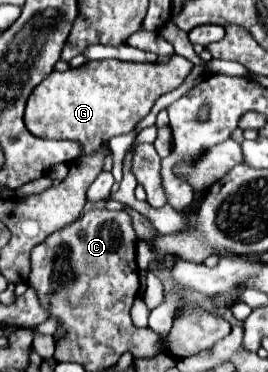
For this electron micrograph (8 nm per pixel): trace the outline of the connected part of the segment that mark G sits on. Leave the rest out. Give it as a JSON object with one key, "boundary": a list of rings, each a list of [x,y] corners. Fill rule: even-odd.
{"boundary":[[[174,56],[170,58],[166,64],[140,64],[140,62],[122,62],[122,60],[90,60],[86,64],[82,64],[80,68],[70,68],[66,72],[52,72],[48,74],[30,94],[28,102],[26,102],[26,112],[24,112],[24,122],[30,133],[40,138],[56,139],[56,140],[76,140],[82,142],[84,146],[84,154],[92,154],[96,150],[104,150],[106,154],[108,150],[108,140],[112,136],[118,134],[128,134],[132,132],[132,128],[138,124],[138,120],[142,120],[154,106],[154,102],[178,88],[184,78],[192,72],[194,64],[182,56]]]}

